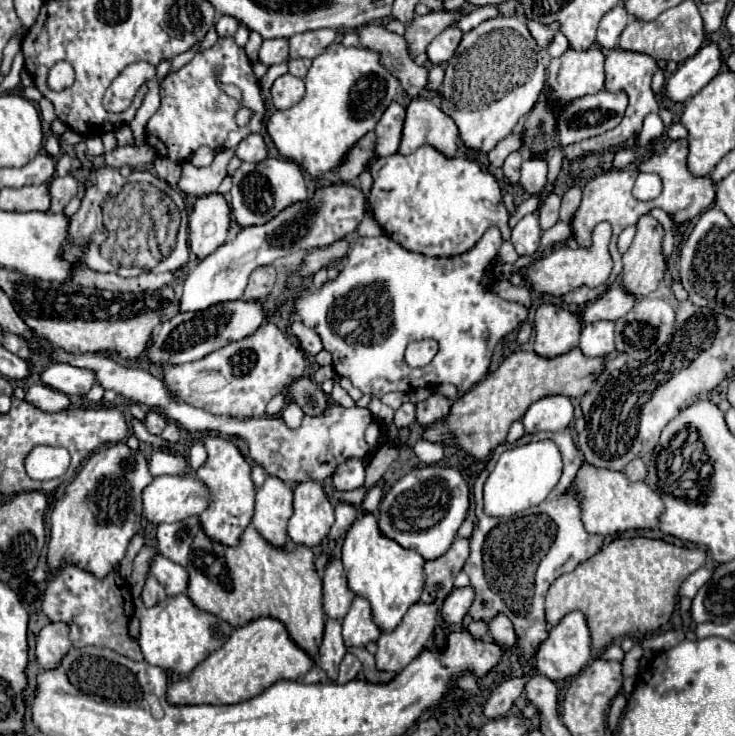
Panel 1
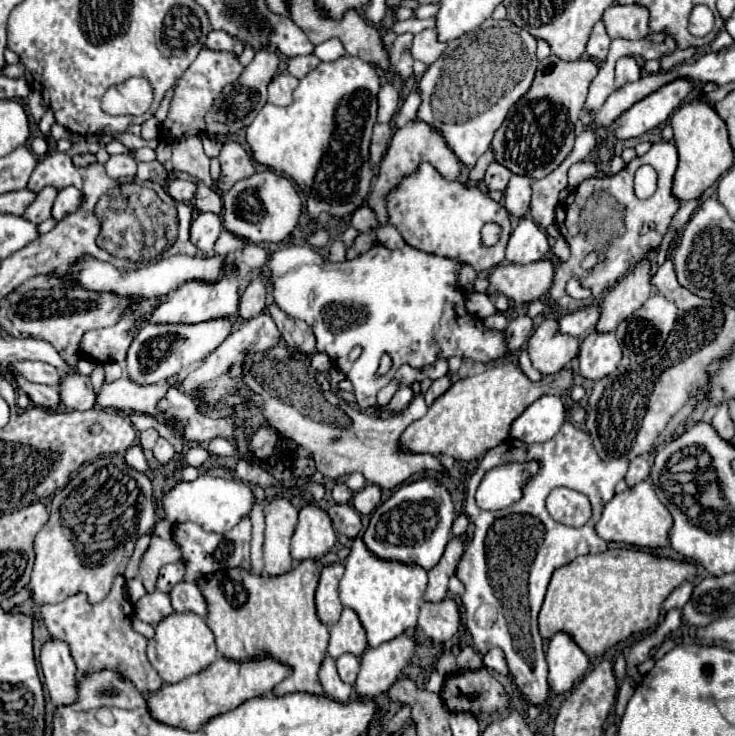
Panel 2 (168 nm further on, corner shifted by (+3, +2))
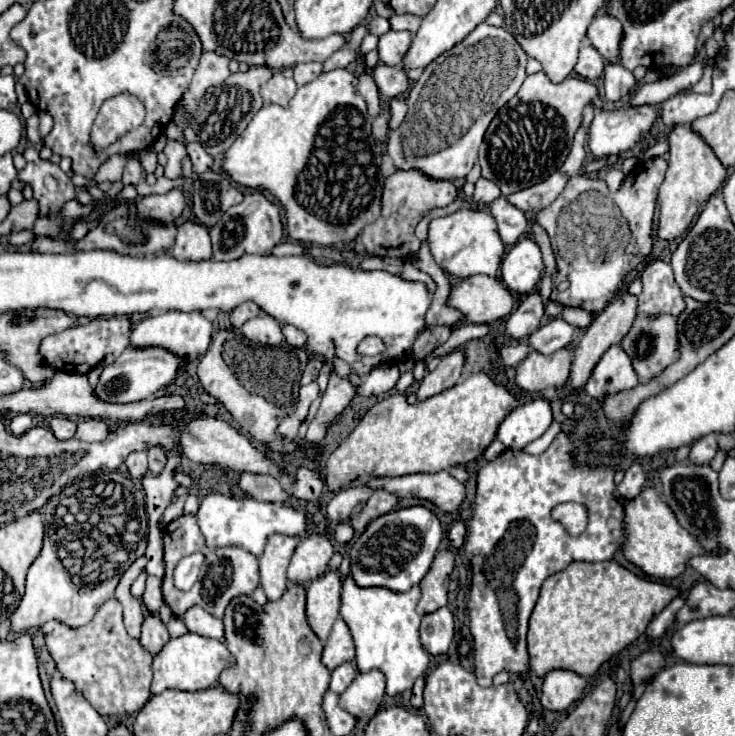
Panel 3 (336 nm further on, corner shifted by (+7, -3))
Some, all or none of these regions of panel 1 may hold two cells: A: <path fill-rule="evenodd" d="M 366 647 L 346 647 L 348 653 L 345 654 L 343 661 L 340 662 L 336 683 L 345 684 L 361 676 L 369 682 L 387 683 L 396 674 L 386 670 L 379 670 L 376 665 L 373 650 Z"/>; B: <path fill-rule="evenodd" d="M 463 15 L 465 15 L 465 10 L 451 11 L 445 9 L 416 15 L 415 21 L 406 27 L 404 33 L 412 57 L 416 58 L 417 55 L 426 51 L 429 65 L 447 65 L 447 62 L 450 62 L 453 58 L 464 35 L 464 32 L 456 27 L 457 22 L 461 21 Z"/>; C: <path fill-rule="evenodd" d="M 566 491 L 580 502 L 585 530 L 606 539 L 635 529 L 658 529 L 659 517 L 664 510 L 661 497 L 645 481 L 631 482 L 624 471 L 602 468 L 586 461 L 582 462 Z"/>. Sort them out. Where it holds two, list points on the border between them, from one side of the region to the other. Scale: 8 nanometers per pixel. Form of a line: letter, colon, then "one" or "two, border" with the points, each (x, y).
A: two, border (348, 653), (352, 653), (359, 660), (362, 673)
B: two, border (455, 27), (451, 26), (444, 29), (426, 46), (426, 50)
C: one

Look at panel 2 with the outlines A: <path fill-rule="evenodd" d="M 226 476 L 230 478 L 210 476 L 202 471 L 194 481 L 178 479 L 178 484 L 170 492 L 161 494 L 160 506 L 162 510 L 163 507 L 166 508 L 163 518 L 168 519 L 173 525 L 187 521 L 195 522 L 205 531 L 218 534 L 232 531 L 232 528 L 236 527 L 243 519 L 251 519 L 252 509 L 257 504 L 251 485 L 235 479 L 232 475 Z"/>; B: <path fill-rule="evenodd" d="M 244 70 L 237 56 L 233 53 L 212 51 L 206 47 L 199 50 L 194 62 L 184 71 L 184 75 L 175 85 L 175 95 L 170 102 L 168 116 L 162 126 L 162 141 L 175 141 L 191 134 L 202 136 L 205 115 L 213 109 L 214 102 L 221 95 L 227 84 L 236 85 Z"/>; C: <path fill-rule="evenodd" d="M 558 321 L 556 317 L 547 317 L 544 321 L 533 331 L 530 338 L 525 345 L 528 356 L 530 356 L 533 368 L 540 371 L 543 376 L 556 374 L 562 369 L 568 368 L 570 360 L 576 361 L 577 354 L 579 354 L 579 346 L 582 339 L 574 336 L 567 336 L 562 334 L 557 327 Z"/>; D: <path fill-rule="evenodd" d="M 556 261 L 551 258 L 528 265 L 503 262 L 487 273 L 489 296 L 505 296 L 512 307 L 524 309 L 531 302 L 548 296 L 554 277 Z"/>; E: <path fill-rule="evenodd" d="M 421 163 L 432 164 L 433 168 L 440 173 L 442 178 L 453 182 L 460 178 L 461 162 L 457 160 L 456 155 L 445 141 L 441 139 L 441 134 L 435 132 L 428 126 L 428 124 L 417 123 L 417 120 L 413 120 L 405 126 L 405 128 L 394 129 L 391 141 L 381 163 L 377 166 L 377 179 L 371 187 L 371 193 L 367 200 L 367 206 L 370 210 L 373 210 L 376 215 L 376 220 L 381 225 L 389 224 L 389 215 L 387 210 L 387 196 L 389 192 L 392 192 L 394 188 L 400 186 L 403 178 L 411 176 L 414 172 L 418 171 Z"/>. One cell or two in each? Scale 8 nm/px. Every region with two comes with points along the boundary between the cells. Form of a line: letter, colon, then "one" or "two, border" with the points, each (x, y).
A: one
B: one
C: one
D: one
E: one

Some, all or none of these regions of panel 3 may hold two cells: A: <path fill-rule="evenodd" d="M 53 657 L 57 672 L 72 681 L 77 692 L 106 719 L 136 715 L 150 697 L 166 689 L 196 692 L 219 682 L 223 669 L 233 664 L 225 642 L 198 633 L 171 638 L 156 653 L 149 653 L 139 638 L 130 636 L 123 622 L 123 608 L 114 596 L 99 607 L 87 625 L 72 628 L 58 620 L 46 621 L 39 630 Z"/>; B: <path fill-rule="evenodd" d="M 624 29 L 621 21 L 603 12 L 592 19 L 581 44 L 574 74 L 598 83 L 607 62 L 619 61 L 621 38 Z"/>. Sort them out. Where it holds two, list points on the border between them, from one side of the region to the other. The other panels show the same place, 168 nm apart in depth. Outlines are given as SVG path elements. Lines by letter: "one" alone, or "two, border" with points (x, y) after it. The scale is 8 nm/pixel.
A: two, border (153, 655), (150, 666), (152, 678), (149, 686), (149, 690), (152, 693)
B: two, border (585, 40), (596, 49), (606, 62)

